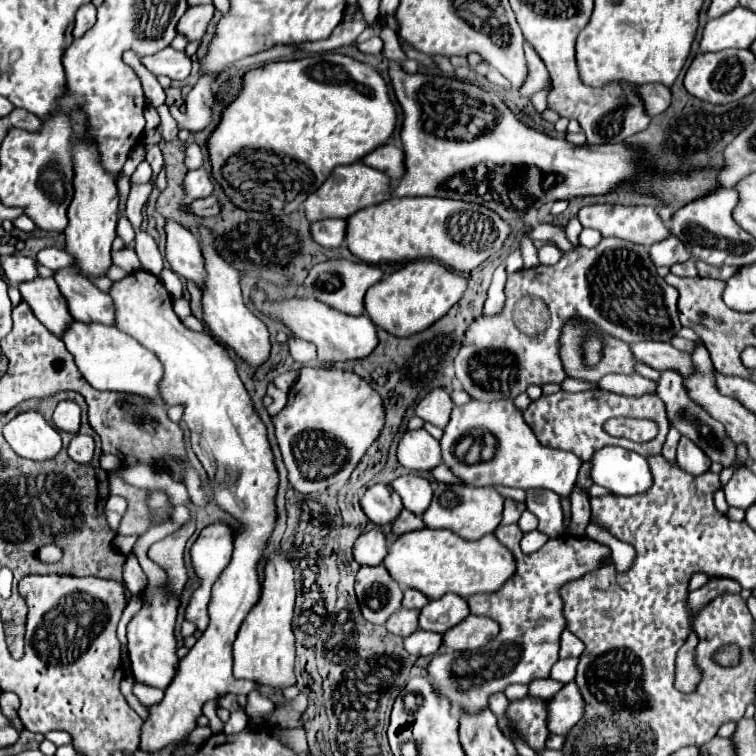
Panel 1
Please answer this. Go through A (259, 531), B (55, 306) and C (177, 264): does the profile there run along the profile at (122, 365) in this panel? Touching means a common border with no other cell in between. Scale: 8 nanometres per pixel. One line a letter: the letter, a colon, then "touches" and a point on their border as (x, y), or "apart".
A: touches (149, 351)
B: touches (66, 330)
C: apart

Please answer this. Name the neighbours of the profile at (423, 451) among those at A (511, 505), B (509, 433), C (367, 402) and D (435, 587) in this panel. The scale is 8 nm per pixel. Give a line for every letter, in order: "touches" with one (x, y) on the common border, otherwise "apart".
A: apart
B: touches (441, 451)
C: apart
D: apart

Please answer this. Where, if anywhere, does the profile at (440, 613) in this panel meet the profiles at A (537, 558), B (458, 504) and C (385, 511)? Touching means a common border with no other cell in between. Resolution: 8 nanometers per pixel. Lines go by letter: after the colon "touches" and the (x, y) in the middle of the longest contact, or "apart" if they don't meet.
A: touches (468, 606)
B: apart
C: apart

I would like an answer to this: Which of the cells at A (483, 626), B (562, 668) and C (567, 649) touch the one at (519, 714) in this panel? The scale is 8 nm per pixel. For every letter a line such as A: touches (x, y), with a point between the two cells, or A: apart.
A: apart
B: apart
C: apart

